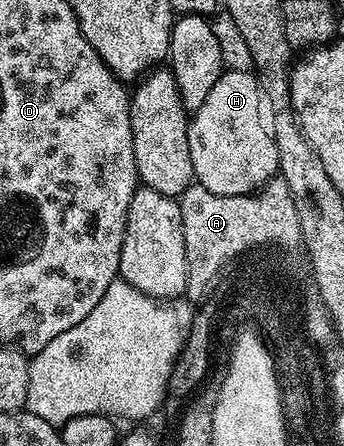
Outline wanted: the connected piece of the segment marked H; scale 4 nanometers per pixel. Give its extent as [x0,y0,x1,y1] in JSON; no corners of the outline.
[188,71,278,196]

